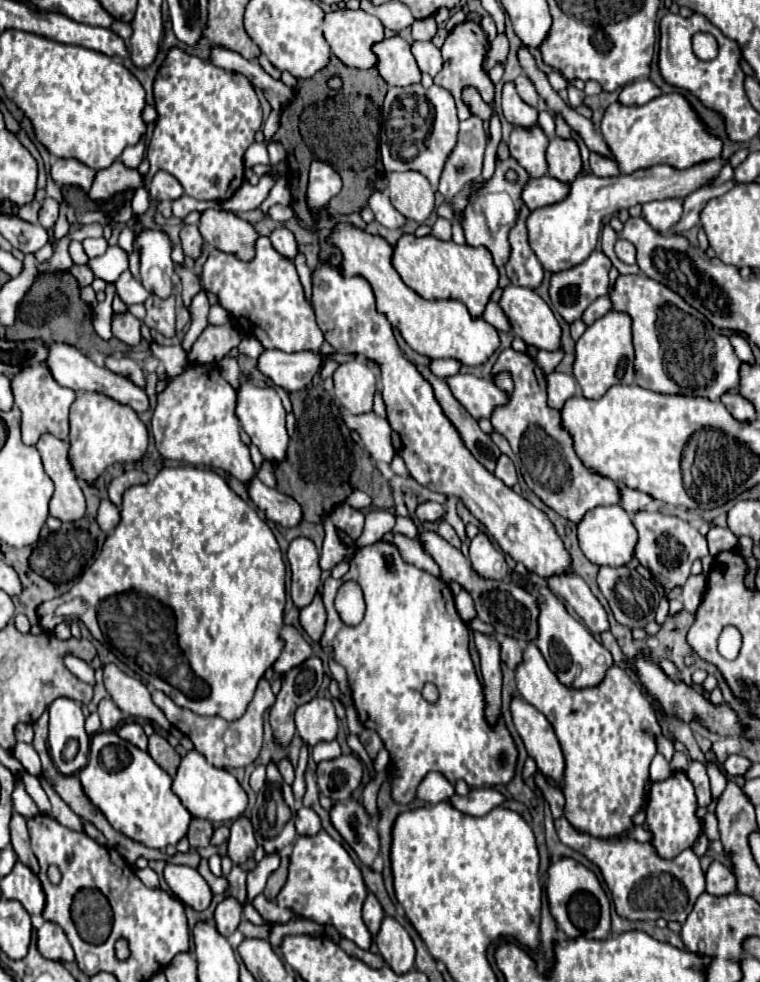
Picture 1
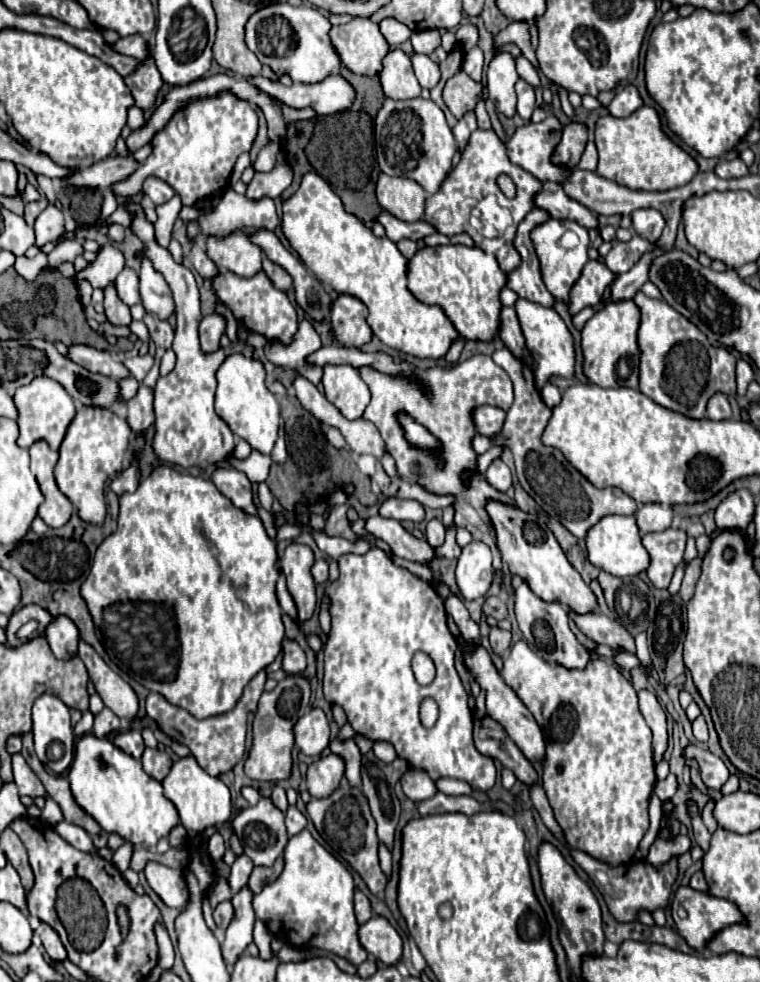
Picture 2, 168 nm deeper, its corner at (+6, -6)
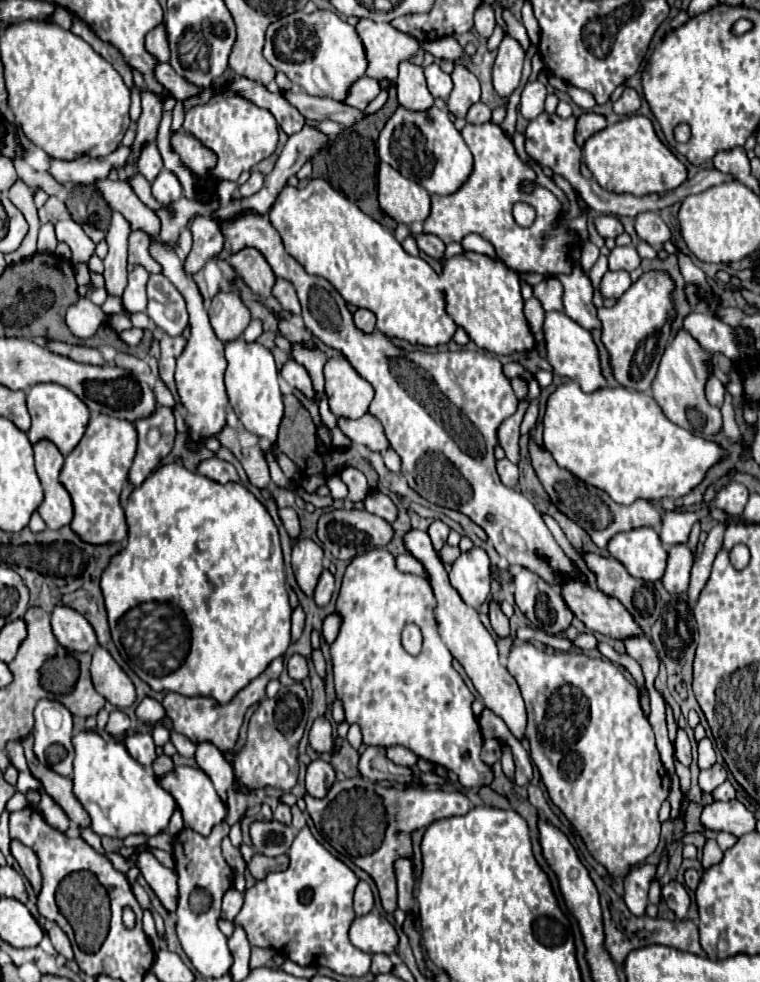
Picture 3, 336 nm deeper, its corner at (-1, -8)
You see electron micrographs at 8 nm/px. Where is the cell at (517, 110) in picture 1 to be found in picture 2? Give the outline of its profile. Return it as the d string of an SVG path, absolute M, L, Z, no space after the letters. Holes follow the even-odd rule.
M497 52L487 68L487 92L495 108L505 116L515 116L515 82L519 74L509 52Z

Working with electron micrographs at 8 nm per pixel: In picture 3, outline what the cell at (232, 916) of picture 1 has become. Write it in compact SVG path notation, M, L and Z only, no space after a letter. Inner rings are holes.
M230 888L230 890L224 894L224 900L222 900L222 918L232 922L232 920L236 918L236 914L240 912L242 902L244 902L244 896L242 896L236 888Z

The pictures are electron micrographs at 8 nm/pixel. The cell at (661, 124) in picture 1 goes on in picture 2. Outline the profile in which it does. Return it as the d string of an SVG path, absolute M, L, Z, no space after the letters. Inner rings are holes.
M641 106L627 118L603 116L595 126L595 146L599 152L597 174L613 180L629 190L671 190L685 186L697 174L697 162L661 130L657 112L651 106Z

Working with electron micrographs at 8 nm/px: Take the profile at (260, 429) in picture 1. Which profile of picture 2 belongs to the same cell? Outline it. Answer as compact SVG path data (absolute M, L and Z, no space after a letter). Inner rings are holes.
M241 352L229 354L217 370L217 392L215 412L227 422L233 434L241 436L251 444L253 450L269 454L277 440L279 430L279 402L265 384L265 366L255 358L247 358Z

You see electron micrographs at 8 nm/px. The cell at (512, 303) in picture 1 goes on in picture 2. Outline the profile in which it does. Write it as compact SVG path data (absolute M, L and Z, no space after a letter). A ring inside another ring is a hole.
M523 298L517 300L515 310L517 310L519 322L521 322L525 340L527 340L527 348L537 362L535 386L541 390L549 382L551 376L573 378L575 376L575 344L573 344L573 336L571 336L567 324L561 320L561 316L553 308L539 306L539 304L523 300Z

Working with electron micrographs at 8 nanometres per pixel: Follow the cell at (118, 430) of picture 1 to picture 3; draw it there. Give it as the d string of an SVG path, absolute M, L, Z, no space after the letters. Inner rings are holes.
M92 414L86 434L66 456L60 482L68 490L74 504L74 518L70 526L74 532L78 532L78 536L82 536L82 540L90 544L120 542L126 536L120 492L128 482L128 470L136 454L136 436L138 434L132 422L106 414Z

